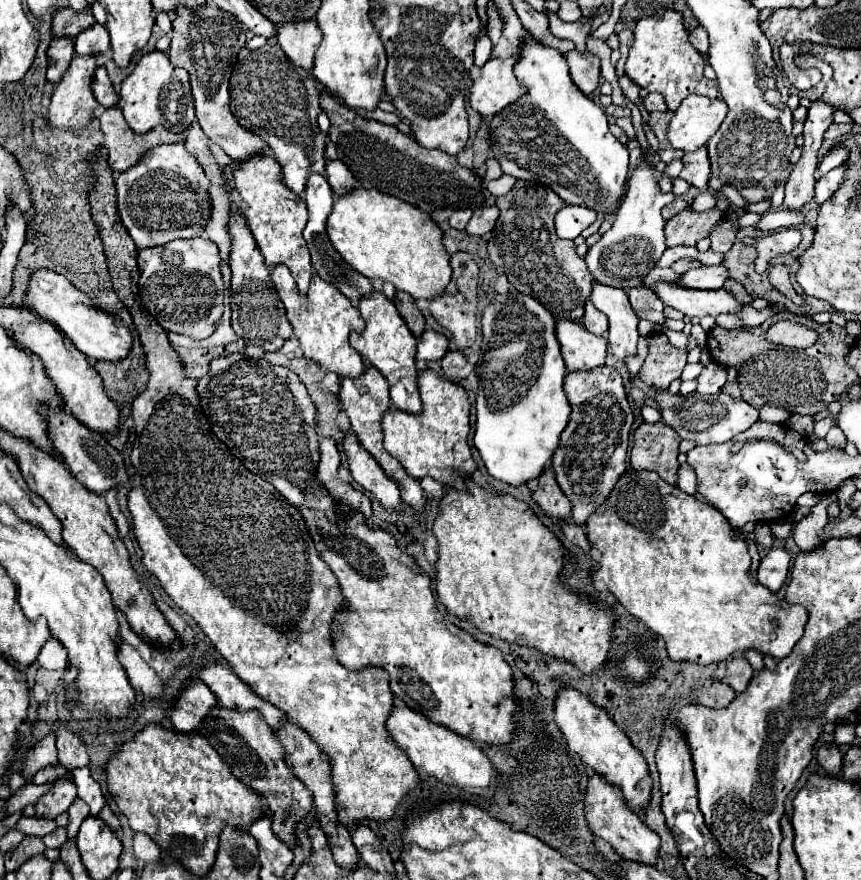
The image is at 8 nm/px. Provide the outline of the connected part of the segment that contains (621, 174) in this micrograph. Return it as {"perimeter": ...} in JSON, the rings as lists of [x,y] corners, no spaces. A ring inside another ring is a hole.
{"perimeter":[[[525,39],[523,49],[519,53],[519,63],[515,65],[517,79],[529,87],[529,91],[511,103],[503,111],[499,111],[491,121],[491,151],[495,159],[501,163],[503,173],[513,175],[517,179],[537,181],[549,189],[553,189],[565,203],[589,207],[601,215],[615,215],[623,197],[625,183],[629,173],[629,153],[627,147],[609,131],[607,115],[603,109],[577,91],[575,83],[569,77],[569,69],[565,57],[551,47],[545,47],[533,39]]]}

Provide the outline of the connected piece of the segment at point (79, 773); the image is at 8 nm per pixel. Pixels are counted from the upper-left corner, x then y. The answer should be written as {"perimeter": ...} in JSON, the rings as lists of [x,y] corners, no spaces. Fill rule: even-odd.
{"perimeter":[[[87,767],[77,769],[73,773],[75,773],[75,785],[77,785],[79,799],[83,799],[89,805],[91,815],[97,817],[99,811],[105,807],[105,799],[103,799],[101,787],[95,783],[95,779],[91,777],[91,771]]]}

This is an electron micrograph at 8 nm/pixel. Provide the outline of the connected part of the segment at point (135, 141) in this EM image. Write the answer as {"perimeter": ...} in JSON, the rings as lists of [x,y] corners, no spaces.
{"perimeter":[[[117,105],[109,107],[101,115],[101,131],[105,135],[103,145],[109,151],[109,159],[107,159],[109,167],[119,173],[133,167],[133,163],[137,163],[137,159],[141,159],[141,155],[149,151],[151,147],[159,143],[181,143],[183,141],[181,133],[167,131],[165,127],[153,127],[151,131],[137,135],[125,123],[123,113]]]}

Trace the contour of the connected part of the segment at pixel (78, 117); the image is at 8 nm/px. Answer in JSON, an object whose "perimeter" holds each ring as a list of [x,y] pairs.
{"perimeter":[[[73,55],[63,79],[57,83],[53,97],[51,97],[51,107],[49,107],[49,127],[53,129],[83,129],[89,125],[93,117],[93,109],[97,107],[97,101],[91,91],[91,79],[97,69],[95,55]]]}

